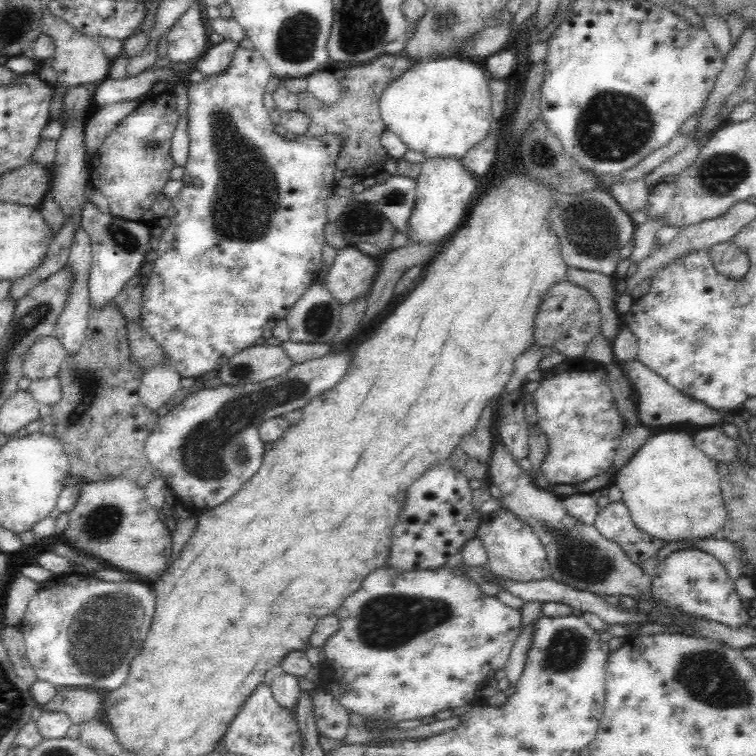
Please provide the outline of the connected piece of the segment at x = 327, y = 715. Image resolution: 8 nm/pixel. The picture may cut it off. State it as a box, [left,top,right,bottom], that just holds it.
[313,688,349,741]

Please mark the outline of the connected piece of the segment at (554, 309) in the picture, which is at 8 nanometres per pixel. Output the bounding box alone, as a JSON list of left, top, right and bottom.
[534,279,602,358]

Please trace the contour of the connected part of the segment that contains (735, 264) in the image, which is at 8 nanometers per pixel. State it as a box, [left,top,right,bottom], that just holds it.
[710,242,749,279]

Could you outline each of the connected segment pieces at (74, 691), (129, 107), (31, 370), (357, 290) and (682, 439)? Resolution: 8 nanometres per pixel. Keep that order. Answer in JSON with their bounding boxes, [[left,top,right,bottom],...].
[[38,687,102,725],[85,100,137,167],[23,335,67,380],[322,244,379,304],[612,432,727,541]]

